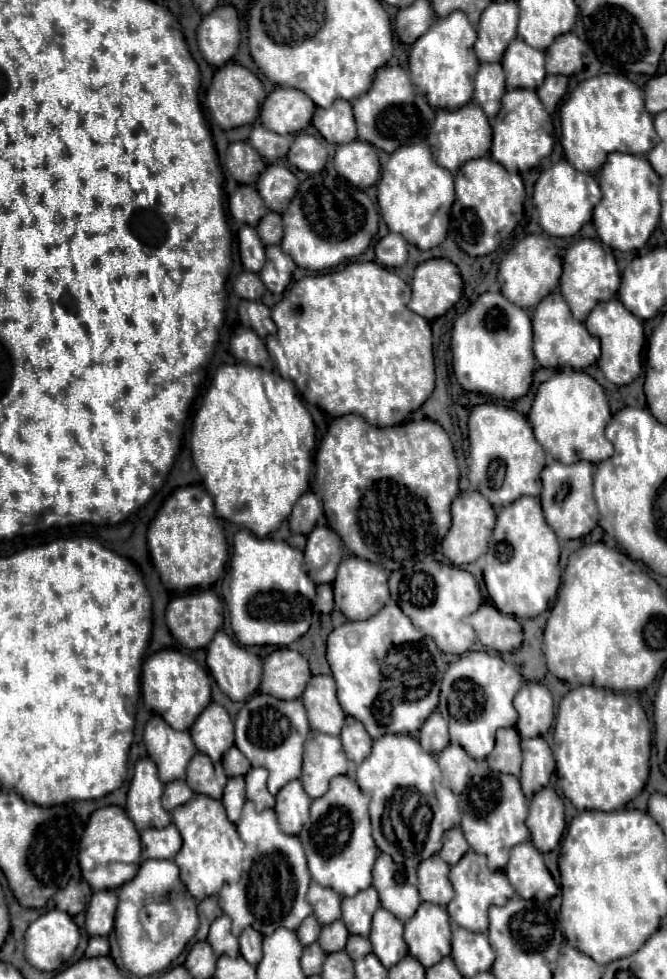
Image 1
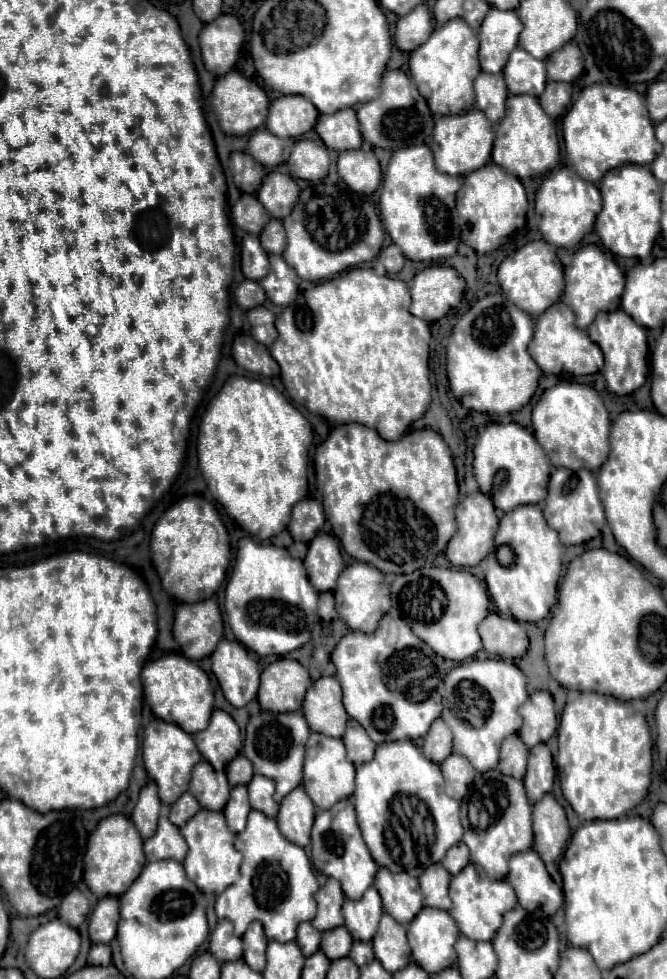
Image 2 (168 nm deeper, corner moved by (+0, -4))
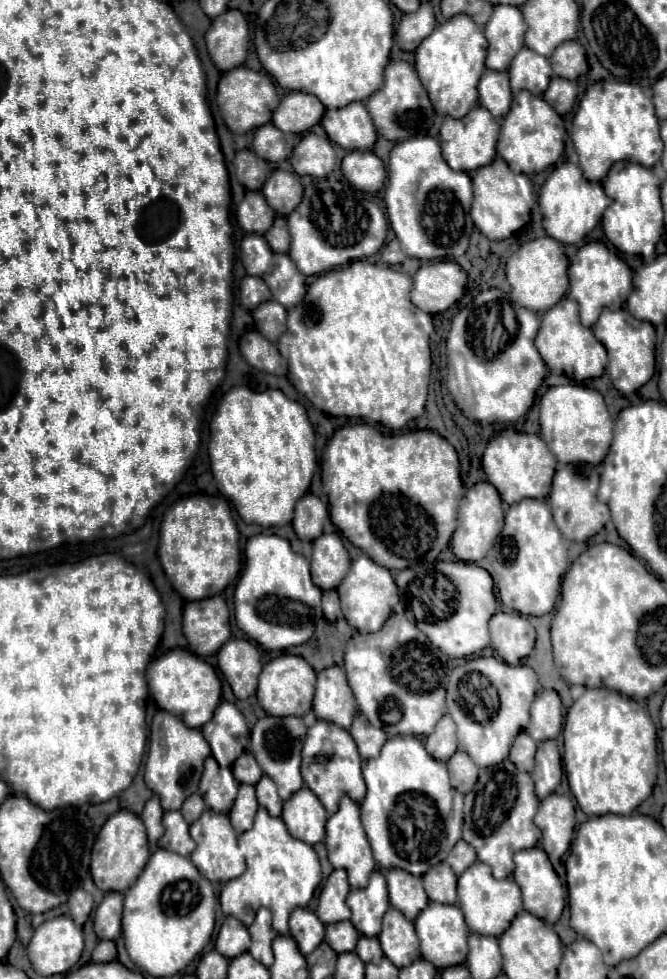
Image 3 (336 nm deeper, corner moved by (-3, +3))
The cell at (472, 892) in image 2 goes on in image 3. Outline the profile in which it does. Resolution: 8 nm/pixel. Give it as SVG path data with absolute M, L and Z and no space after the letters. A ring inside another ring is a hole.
M476 862L458 878L458 906L466 916L470 932L498 938L502 936L502 932L506 932L510 922L522 910L522 894L512 878L496 880L486 864Z

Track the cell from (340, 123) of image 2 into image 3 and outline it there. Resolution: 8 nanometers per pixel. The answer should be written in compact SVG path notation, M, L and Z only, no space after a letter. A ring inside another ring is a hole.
M362 102L348 104L346 108L326 110L322 126L328 138L344 150L372 150L376 142L376 128Z

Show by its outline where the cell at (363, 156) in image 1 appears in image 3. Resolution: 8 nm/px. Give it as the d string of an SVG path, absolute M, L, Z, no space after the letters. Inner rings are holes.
M348 152L342 160L342 174L354 188L368 194L378 194L386 182L384 164L374 152Z

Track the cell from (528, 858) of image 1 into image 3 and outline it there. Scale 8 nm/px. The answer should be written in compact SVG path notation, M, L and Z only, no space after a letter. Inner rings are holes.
M534 846L530 850L522 850L514 854L514 880L522 890L522 900L524 900L524 910L526 912L534 912L534 916L546 920L546 924L556 924L562 916L562 910L566 906L566 890L562 886L562 882L558 880L558 874L554 872L546 852L542 852L542 848Z

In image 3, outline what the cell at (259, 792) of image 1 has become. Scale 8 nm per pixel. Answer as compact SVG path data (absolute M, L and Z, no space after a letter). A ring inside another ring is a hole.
M262 776L262 780L256 784L256 796L258 796L258 804L264 806L270 812L270 816L282 814L284 802L276 792L276 784L268 776Z

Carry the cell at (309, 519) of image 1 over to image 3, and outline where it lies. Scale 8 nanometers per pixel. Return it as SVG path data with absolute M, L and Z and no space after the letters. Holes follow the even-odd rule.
M314 494L302 496L294 510L294 532L300 540L312 542L322 534L322 526L328 520L328 506Z

